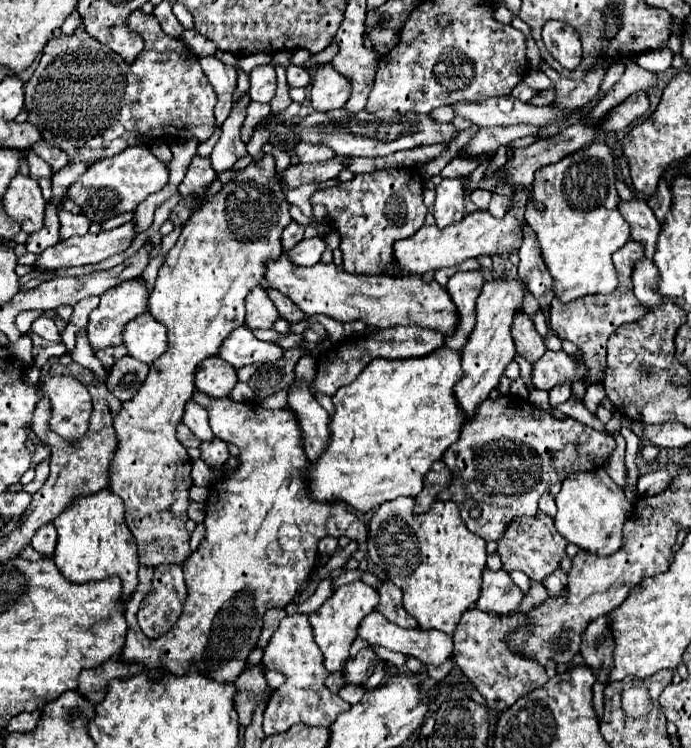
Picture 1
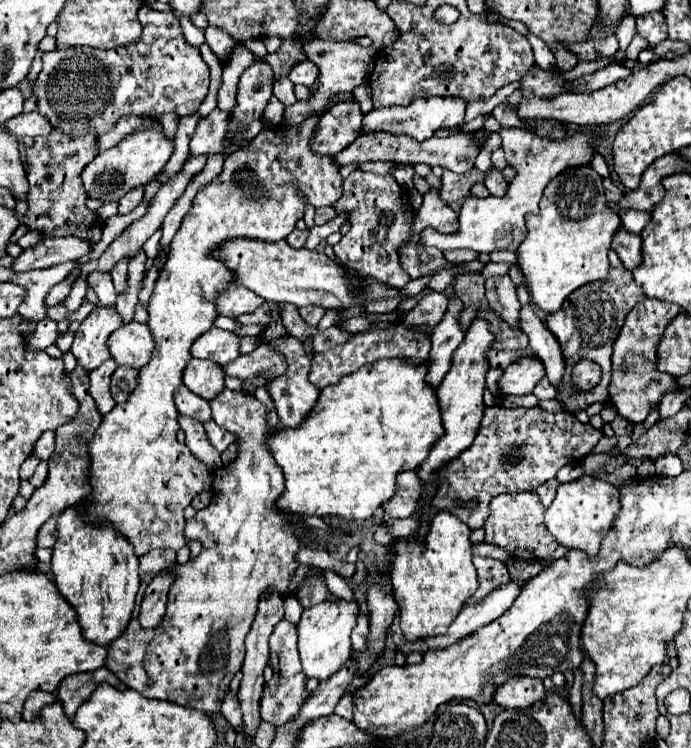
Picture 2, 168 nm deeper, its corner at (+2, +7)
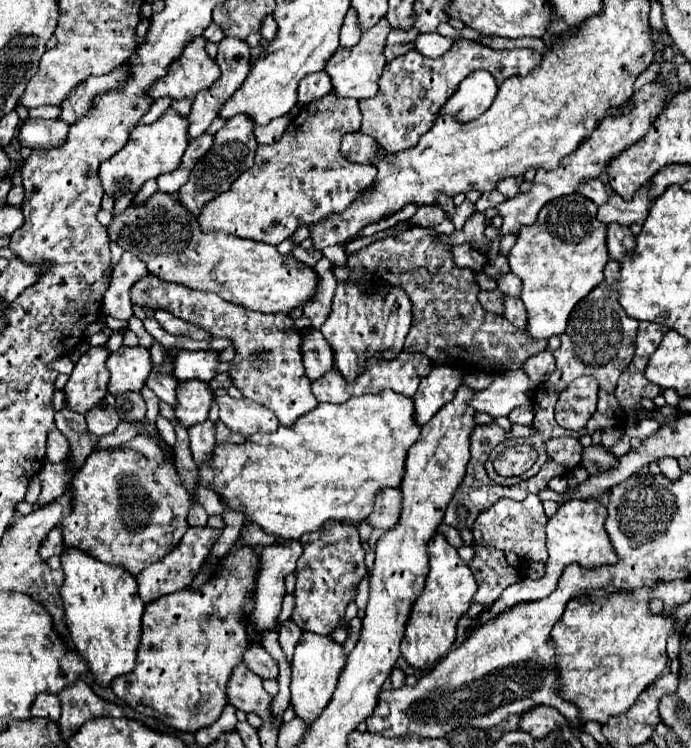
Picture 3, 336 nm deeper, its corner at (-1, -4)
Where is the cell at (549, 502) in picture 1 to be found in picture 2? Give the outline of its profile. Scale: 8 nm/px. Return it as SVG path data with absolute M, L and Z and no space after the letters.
M550 480L550 482L544 482L536 492L538 492L538 496L540 496L540 502L544 504L544 508L548 508L550 504L552 504L552 500L554 500L554 494L556 494L556 488L558 488L558 480Z

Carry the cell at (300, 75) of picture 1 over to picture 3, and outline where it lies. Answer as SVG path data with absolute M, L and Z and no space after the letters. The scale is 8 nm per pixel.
M325 71L311 73L299 83L299 105L307 105L307 103L327 95L331 89L333 89L331 79Z

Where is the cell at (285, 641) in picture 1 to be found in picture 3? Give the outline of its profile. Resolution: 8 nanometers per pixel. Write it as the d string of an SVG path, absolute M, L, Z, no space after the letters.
M235 667L227 685L229 703L245 713L257 713L265 723L275 723L271 703L273 697L263 689L261 677L251 673L247 667Z

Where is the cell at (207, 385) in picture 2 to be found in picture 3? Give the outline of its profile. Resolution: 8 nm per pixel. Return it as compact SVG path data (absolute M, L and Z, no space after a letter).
M201 379L179 381L177 395L179 395L179 407L175 409L175 415L185 427L191 427L207 419L207 413L215 399L213 391L209 389L209 383Z

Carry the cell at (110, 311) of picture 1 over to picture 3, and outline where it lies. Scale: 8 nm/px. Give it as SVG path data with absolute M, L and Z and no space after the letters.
M107 345L89 347L87 353L83 353L75 363L75 369L65 385L67 405L73 411L85 413L95 403L99 403L99 399L103 399L103 395L107 393L105 361L109 353L111 351Z

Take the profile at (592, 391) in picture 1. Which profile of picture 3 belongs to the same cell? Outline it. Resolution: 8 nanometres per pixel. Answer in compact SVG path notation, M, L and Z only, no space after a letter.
M591 445L583 451L583 467L589 471L589 475L599 475L615 467L619 457L615 457L609 449L603 445Z

